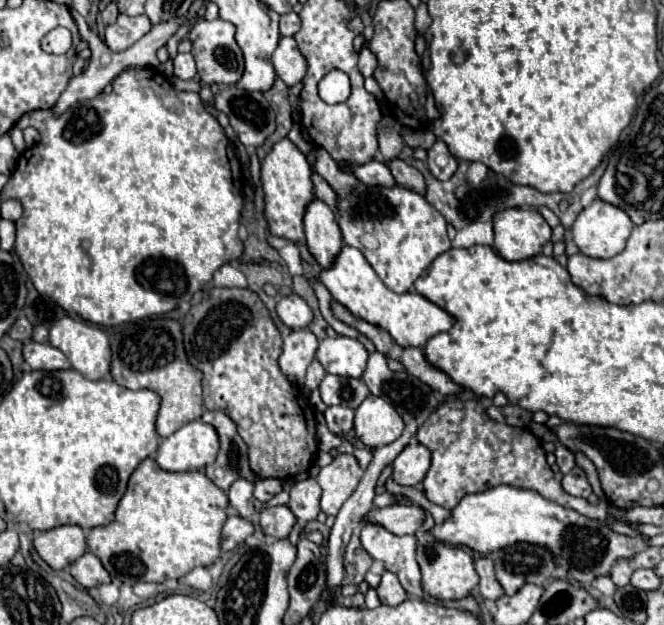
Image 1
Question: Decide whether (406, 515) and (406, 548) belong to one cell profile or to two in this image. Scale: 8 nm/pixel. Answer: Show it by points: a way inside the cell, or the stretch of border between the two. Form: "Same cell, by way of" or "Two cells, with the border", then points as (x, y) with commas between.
Two cells, with the border (366, 520), (384, 526), (386, 530), (398, 536), (415, 535)

